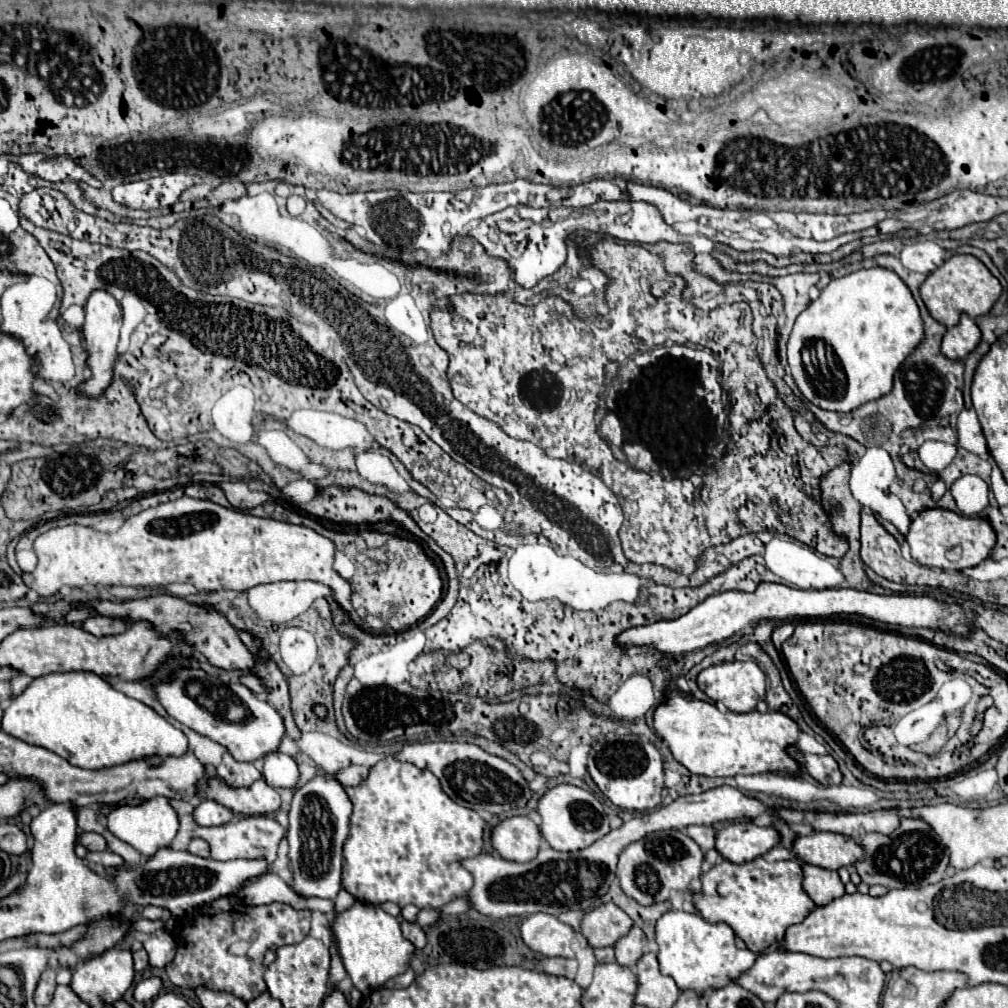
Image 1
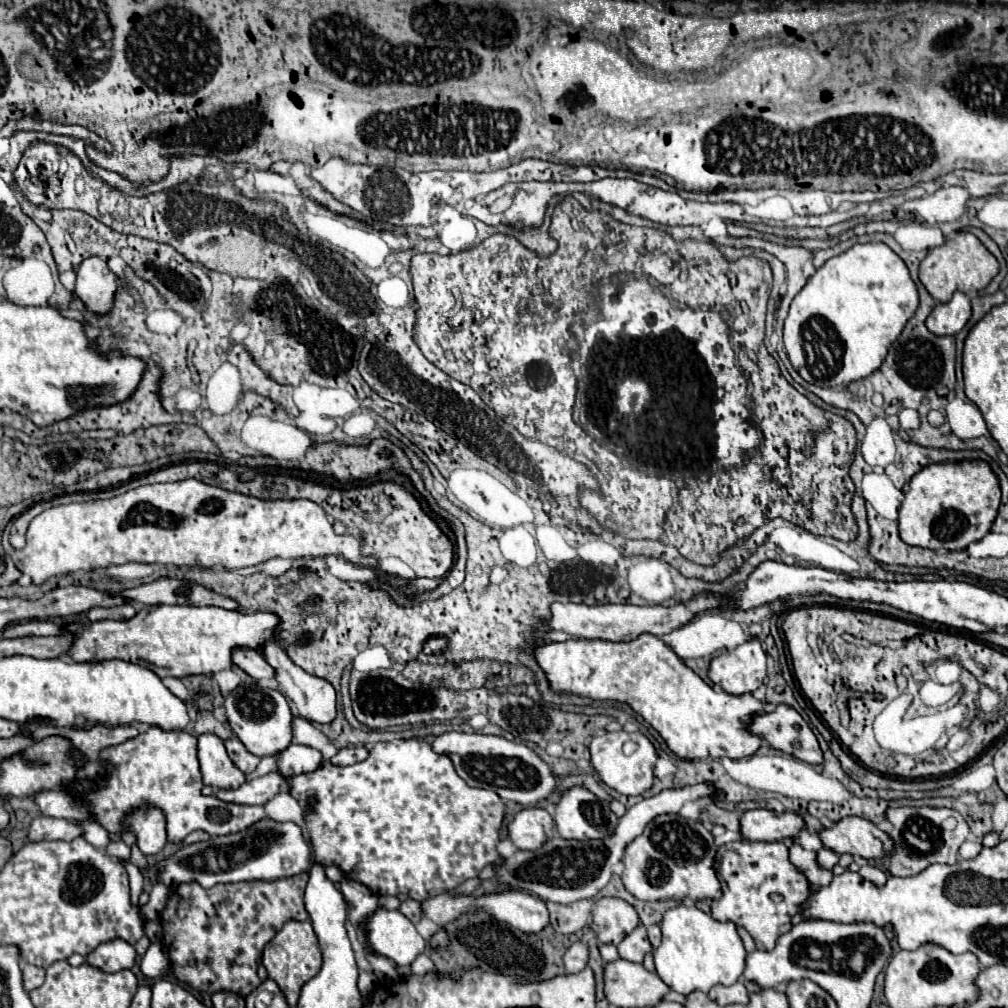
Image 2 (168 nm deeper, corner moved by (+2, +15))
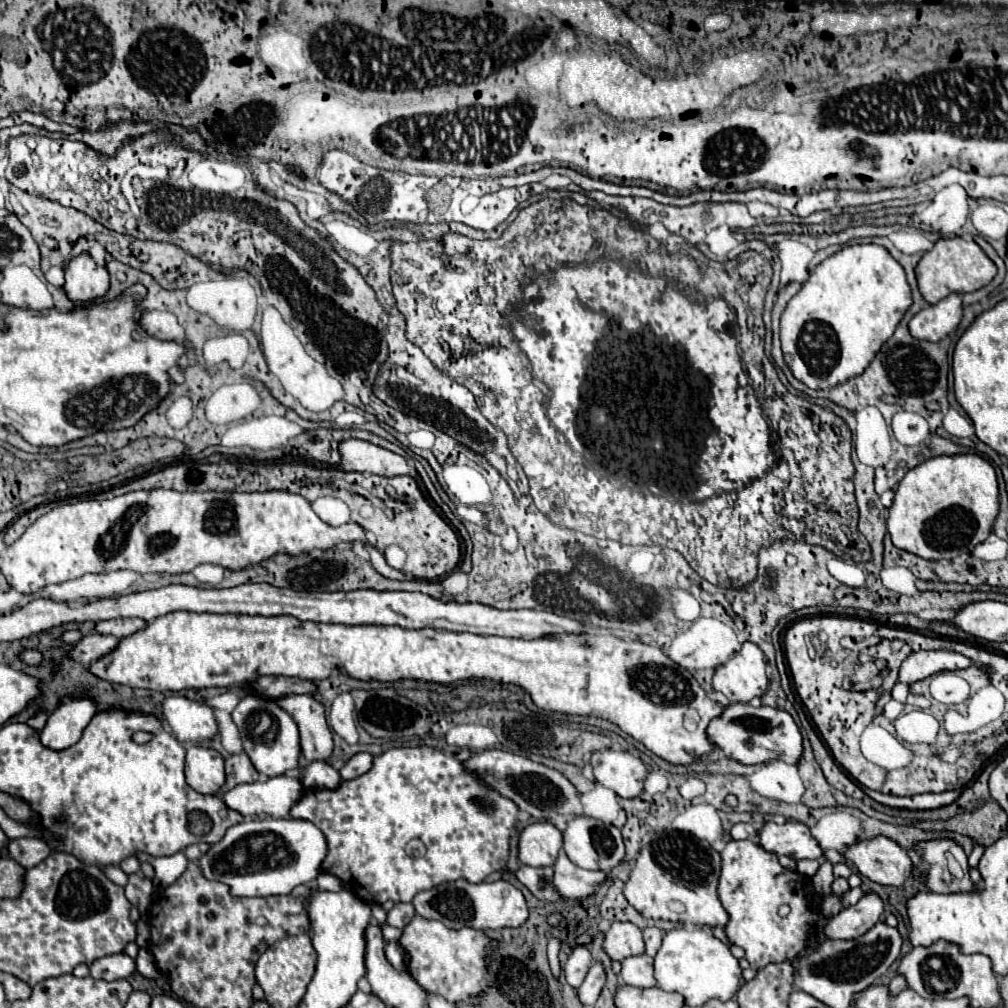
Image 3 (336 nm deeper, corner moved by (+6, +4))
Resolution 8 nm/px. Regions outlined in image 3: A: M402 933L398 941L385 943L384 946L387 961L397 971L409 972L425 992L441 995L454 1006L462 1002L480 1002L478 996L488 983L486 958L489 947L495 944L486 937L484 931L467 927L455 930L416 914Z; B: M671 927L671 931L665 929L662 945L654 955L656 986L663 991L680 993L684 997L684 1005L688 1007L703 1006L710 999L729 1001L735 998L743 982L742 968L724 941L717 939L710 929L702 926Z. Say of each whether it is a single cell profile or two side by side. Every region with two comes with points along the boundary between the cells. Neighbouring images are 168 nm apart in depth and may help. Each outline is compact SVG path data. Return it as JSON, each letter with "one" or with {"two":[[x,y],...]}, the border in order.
{"A":{"two":[[398,940],[407,955],[408,971]]},"B":"one"}

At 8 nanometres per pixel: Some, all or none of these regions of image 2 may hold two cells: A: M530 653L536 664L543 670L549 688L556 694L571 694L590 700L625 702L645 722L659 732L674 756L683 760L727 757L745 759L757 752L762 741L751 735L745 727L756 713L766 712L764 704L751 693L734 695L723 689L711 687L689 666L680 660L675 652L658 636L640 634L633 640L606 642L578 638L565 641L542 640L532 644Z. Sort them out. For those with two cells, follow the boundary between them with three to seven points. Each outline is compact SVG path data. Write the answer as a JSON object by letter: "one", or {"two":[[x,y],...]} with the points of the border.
{"A":"one"}

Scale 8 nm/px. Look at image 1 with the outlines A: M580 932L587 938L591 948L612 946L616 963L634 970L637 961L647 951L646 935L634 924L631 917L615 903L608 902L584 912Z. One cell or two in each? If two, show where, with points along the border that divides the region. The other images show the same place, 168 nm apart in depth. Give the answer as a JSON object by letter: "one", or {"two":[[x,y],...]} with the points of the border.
{"A":{"two":[[634,924],[623,934],[611,945]]}}

